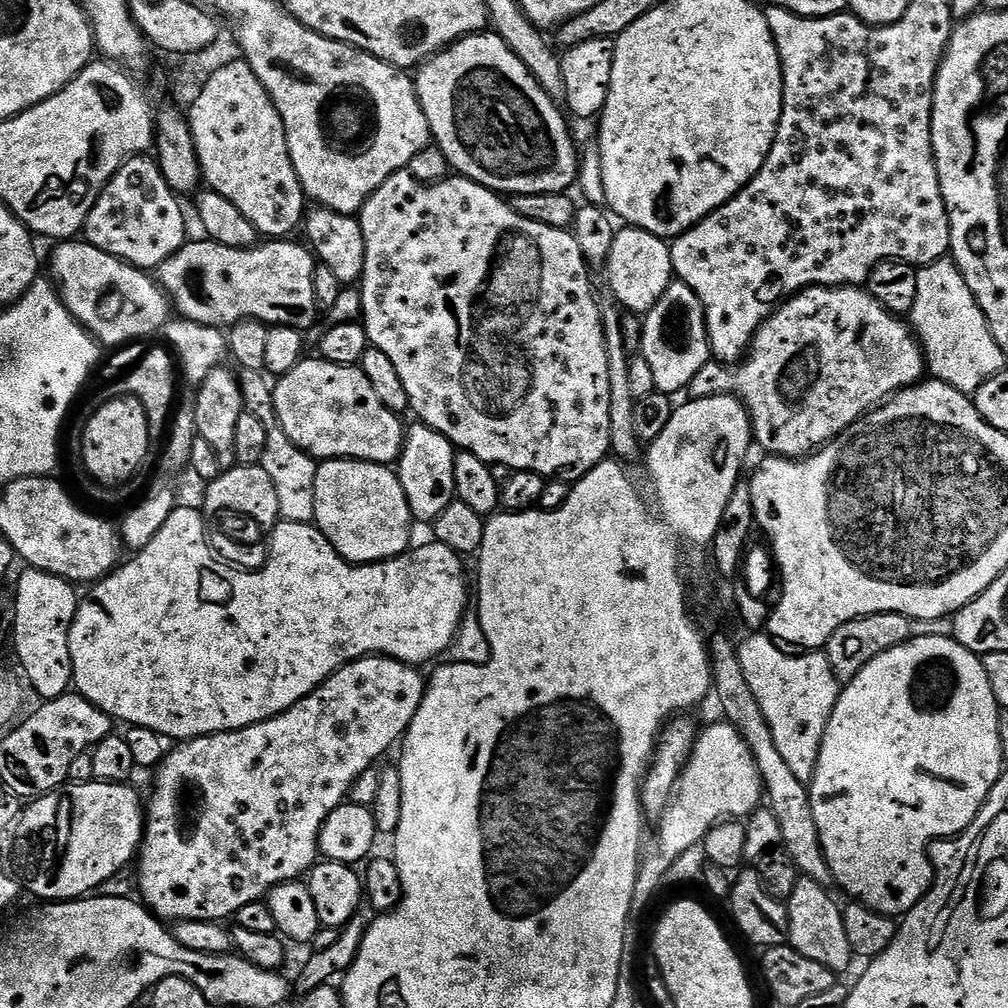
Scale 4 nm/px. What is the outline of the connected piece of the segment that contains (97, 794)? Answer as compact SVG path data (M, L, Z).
M93 782L91 784L69 784L65 783L63 786L56 789L54 792L48 792L45 796L35 797L31 801L32 804L23 809L18 817L18 823L14 828L14 835L12 840L12 860L10 859L11 867L14 869L15 875L18 877L21 885L25 889L28 888L34 895L40 899L40 902L63 902L66 900L79 900L87 897L89 894L95 893L104 883L107 882L111 876L116 876L128 863L133 863L134 857L140 851L140 841L144 838L144 821L146 819L145 809L142 807L142 796L132 789L131 783L126 784L101 784Z

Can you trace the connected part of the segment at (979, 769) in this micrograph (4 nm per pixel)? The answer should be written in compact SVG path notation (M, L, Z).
M951 636L912 637L905 644L899 644L878 654L878 658L862 666L862 670L858 670L854 679L841 687L840 697L836 700L824 731L818 766L814 770L808 793L814 806L818 838L822 838L822 850L832 871L832 879L852 895L849 897L853 901L865 904L868 908L887 916L900 918L926 895L934 879L934 864L931 859L928 861L928 843L931 840L944 840L947 836L955 838L964 833L976 821L977 814L988 801L988 795L992 793L992 787L1000 781L1000 775L1006 770L1002 742L998 742L998 718L1001 711L999 702L994 698L994 690L990 690L983 659Z

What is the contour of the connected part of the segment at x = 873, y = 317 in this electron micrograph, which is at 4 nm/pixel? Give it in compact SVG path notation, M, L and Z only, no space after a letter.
M845 286L842 288L806 288L803 292L784 301L773 311L767 322L756 332L752 339L752 346L748 355L739 364L722 364L710 362L694 374L694 378L687 386L686 392L691 399L714 398L715 396L735 396L748 410L748 417L752 420L752 434L757 445L765 448L765 453L785 458L803 458L821 448L829 440L835 440L854 422L861 420L868 412L879 408L885 400L892 399L903 388L911 388L913 384L921 383L926 376L926 361L924 349L916 339L911 327L901 317L893 316L883 308L867 290L860 286Z

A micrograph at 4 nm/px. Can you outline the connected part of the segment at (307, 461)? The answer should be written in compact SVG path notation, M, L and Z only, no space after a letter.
M241 369L238 374L245 411L261 419L267 426L266 449L260 466L266 470L274 482L279 498L280 517L286 521L299 524L313 523L314 514L314 478L317 476L319 465L311 454L307 454L285 434L275 410L274 391L271 383L263 373Z

